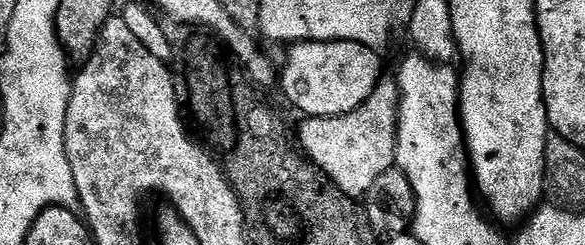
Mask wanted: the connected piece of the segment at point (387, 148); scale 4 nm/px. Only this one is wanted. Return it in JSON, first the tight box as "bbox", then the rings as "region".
{"bbox":[296,78,398,197],"region":[[[393,78],[378,80],[376,89],[364,105],[352,113],[336,117],[309,117],[301,120],[296,143],[303,155],[327,175],[345,195],[364,197],[376,185],[380,173],[395,166],[394,150],[398,140],[398,85]]]}

